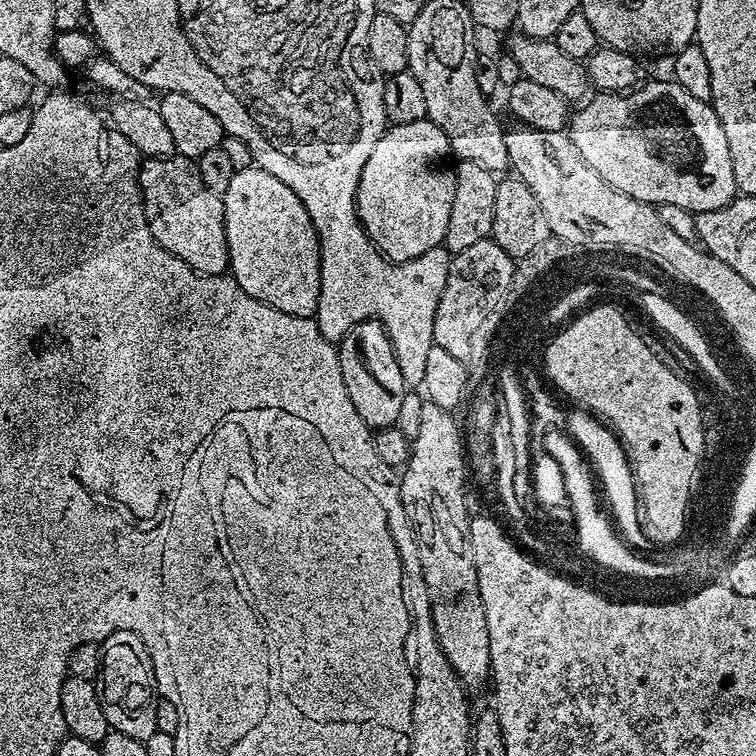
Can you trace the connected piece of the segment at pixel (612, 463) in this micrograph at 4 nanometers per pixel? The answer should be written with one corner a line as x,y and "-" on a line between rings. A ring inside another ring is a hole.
576,410
573,416
571,414
567,417
566,431
580,445
585,457
590,461
591,467
598,477
599,487
606,497
606,504
610,512
610,507
612,507
613,513
611,512
611,515
614,517
614,524
618,529
619,535
637,553
647,553
646,550
648,544
650,545
650,540
648,536
644,537
643,530
645,531
645,529
642,527
642,516
638,511
636,482
632,478
632,470
621,441
617,440
611,431
601,421
597,420
595,416
583,410

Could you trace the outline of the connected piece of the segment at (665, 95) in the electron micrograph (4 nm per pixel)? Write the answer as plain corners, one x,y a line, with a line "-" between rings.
671,78
652,80
649,84
644,82
625,93
600,92
594,96
581,103
577,112
575,109
571,113
566,135
571,138
586,166
590,166
602,182
614,186
614,190
619,192
626,189
630,198
643,204
669,204
693,214
725,208
736,199
734,162
730,162
726,130
722,130
722,122
709,101
686,94
686,90

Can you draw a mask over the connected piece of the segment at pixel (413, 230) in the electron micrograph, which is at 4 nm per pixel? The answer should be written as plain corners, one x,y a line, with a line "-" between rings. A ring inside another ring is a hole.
422,119
409,124
393,124
384,137
374,146
366,166
362,166
362,178
356,191
356,213
360,224
380,253
394,264
405,264
426,250
443,245
446,222
450,222
450,206
454,206
453,169
448,168
444,159
449,159
448,139
442,130
430,119

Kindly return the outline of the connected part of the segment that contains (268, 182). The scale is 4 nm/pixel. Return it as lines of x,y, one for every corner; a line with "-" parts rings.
253,166
236,172
234,178
230,178
230,186
222,199
231,279
246,290
250,298
274,310
282,310
282,314
298,318
315,317
320,293
320,243
314,222
310,222
310,214
306,214
306,206
302,206
298,194
294,194
286,182
278,182
274,174
266,174
266,170

